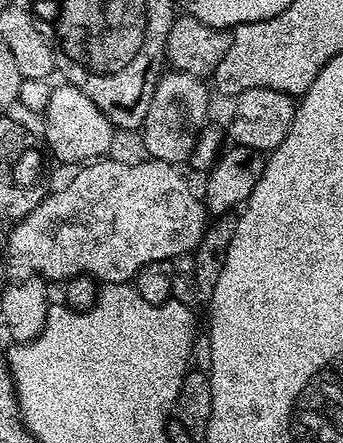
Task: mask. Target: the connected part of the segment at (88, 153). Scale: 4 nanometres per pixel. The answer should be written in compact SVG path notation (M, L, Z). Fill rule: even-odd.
M61 82L61 85L52 87L43 119L45 140L59 161L75 166L100 159L108 153L115 131L113 124L109 117L73 84Z

